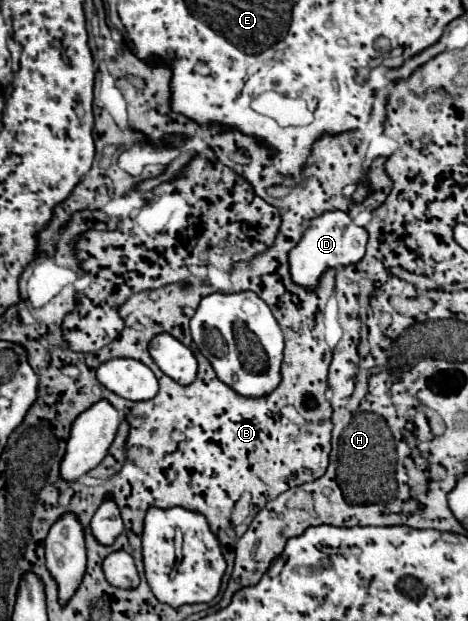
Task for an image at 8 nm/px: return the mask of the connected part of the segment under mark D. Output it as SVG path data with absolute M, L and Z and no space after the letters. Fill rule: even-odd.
M328 211L316 219L312 219L308 229L304 231L300 243L290 253L292 279L306 289L314 289L318 285L320 275L328 267L342 267L342 265L358 263L364 257L366 241L368 241L368 231L364 227L358 227L352 221L352 217L344 211Z

